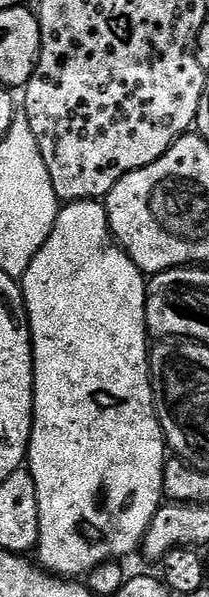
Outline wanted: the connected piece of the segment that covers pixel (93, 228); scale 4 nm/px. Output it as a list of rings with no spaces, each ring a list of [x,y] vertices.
[[[100,200],[71,201],[58,212],[55,227],[43,243],[39,255],[31,259],[31,267],[19,279],[25,300],[25,313],[29,316],[29,334],[33,340],[33,430],[29,440],[27,468],[35,479],[39,499],[39,539],[35,550],[40,568],[66,579],[81,579],[104,561],[122,559],[128,553],[142,548],[149,524],[163,504],[163,471],[167,460],[165,433],[157,418],[153,402],[153,381],[149,378],[151,334],[145,327],[146,274],[130,259],[117,243],[109,229],[109,212]]]

